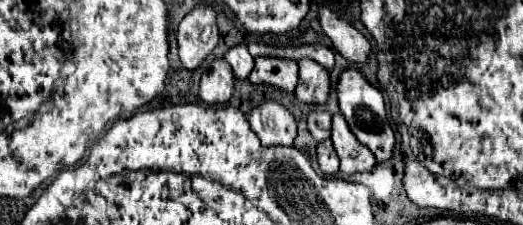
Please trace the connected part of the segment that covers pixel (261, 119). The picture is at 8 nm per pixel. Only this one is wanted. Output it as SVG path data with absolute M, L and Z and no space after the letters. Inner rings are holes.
M268 100L254 108L248 116L248 122L262 146L292 146L296 138L296 120L278 102Z

